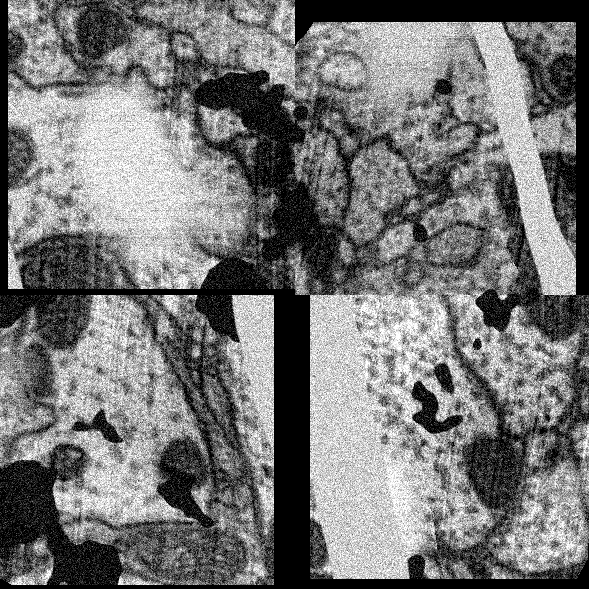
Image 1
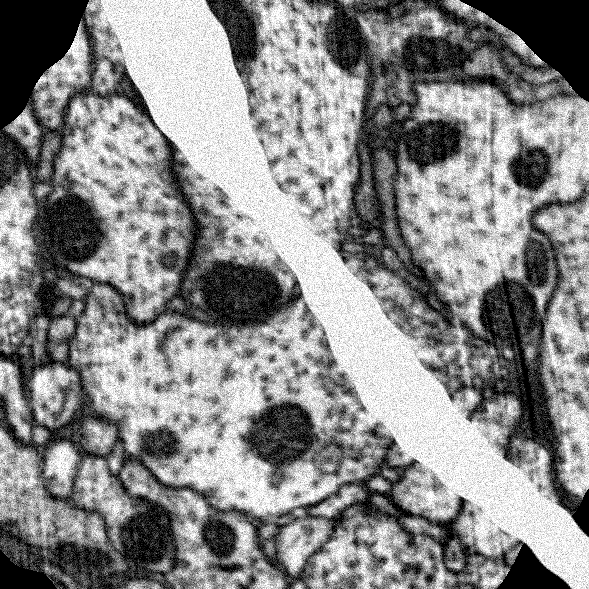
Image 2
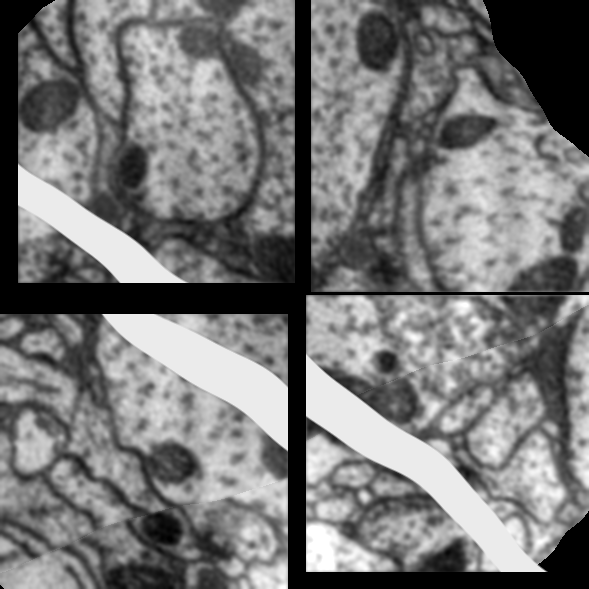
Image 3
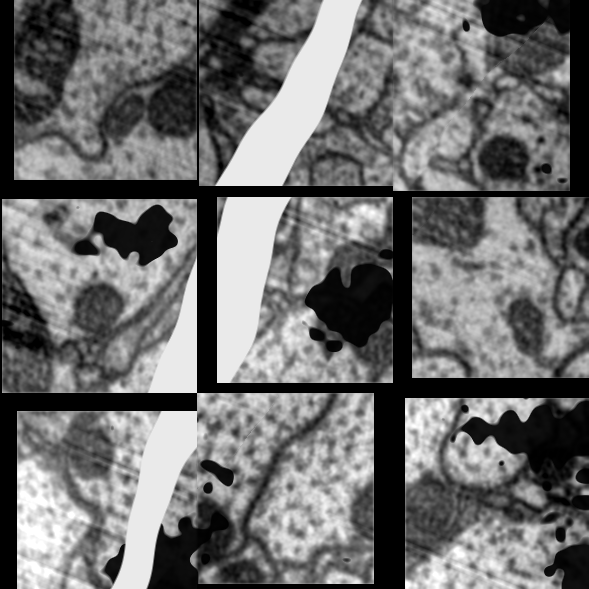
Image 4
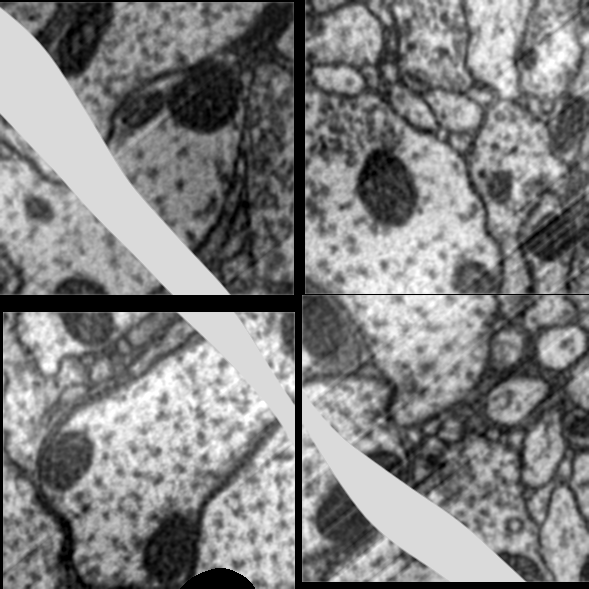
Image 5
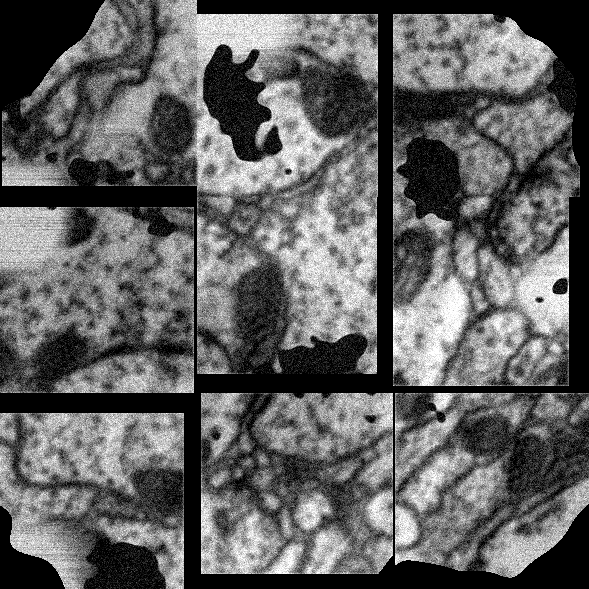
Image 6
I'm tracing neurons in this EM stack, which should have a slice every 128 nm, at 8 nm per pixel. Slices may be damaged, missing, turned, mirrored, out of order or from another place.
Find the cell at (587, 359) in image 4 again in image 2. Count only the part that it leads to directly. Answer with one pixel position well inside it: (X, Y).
(54, 387)

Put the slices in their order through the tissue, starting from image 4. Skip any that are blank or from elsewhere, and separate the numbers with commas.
4, 1, 2, 5, 6, 3

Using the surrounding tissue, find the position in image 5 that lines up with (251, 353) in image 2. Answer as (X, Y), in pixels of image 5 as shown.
(353, 280)

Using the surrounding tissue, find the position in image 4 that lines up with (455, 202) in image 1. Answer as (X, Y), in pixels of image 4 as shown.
(367, 143)

